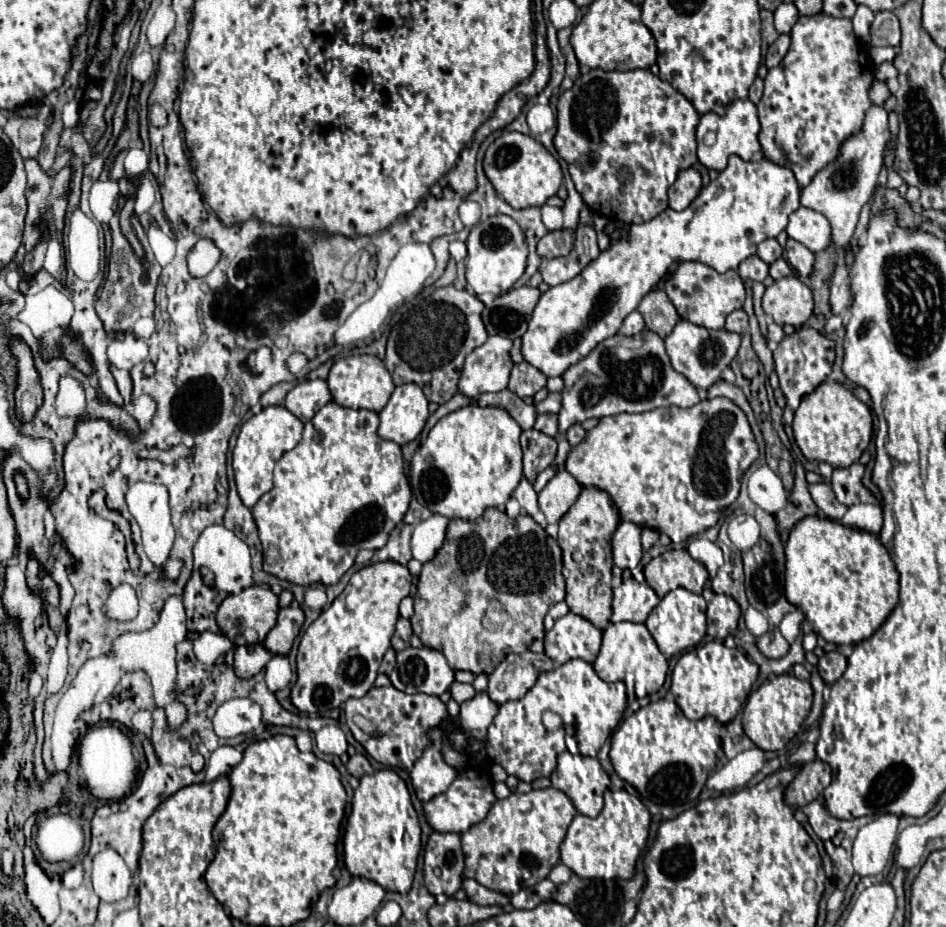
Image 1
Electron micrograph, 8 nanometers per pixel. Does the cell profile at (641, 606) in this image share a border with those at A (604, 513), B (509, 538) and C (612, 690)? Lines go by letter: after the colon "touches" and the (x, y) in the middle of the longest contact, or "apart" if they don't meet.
A: touches (611, 605)
B: apart
C: apart

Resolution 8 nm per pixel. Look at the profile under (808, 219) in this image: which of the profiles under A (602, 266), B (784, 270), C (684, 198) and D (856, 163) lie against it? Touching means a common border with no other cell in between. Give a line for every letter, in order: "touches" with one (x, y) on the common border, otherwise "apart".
A: touches (788, 218)
B: apart
C: apart
D: touches (824, 217)

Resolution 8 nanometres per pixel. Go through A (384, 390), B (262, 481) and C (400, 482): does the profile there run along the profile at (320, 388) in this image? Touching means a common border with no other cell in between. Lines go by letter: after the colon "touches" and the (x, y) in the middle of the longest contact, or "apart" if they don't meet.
A: touches (329, 389)
B: touches (293, 414)
C: touches (317, 411)

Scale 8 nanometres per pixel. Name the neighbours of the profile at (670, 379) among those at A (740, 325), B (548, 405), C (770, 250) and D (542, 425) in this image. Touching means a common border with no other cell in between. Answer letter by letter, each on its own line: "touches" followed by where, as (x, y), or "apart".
A: apart
B: touches (561, 403)
C: apart
D: touches (557, 425)

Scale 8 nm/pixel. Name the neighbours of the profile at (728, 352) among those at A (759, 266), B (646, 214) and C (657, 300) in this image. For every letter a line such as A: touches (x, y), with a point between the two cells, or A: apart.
A: apart
B: apart
C: touches (672, 329)

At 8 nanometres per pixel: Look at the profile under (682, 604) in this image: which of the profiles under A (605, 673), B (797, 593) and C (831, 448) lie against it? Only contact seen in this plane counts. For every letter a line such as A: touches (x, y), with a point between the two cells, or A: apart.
A: touches (655, 641)
B: apart
C: apart

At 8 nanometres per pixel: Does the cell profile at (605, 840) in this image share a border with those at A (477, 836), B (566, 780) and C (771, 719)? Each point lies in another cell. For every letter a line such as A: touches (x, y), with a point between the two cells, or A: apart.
A: touches (564, 837)
B: touches (600, 810)
C: apart

